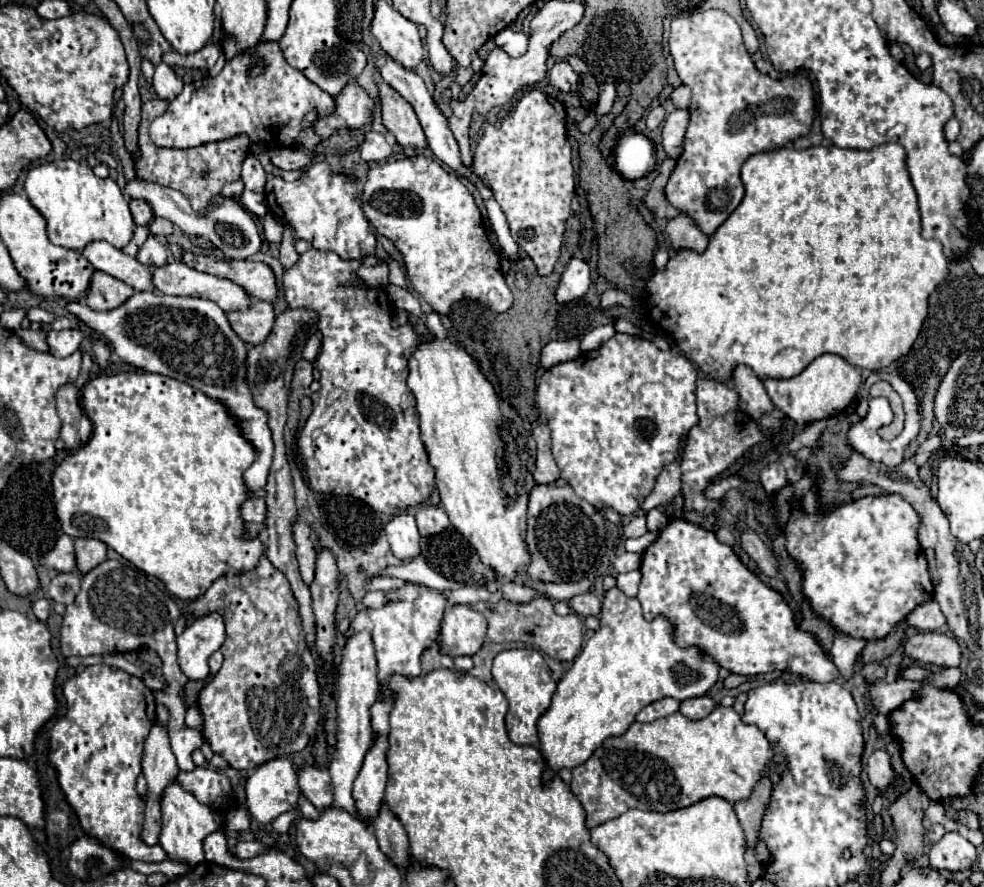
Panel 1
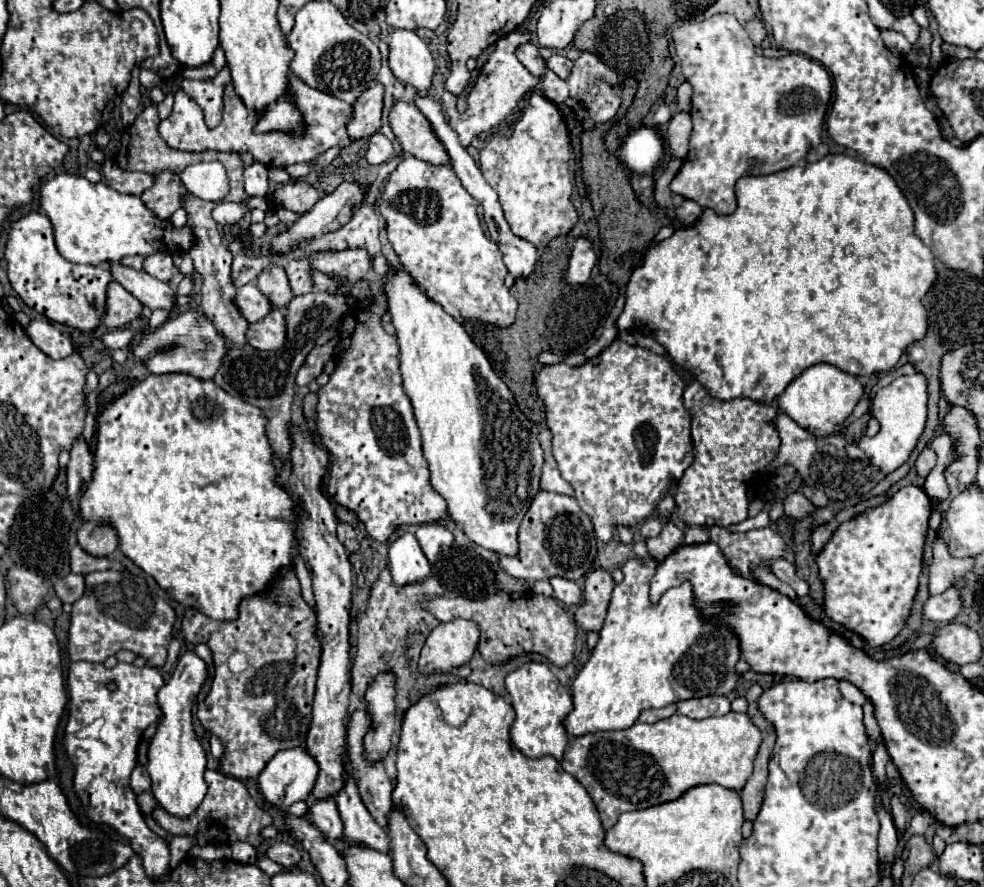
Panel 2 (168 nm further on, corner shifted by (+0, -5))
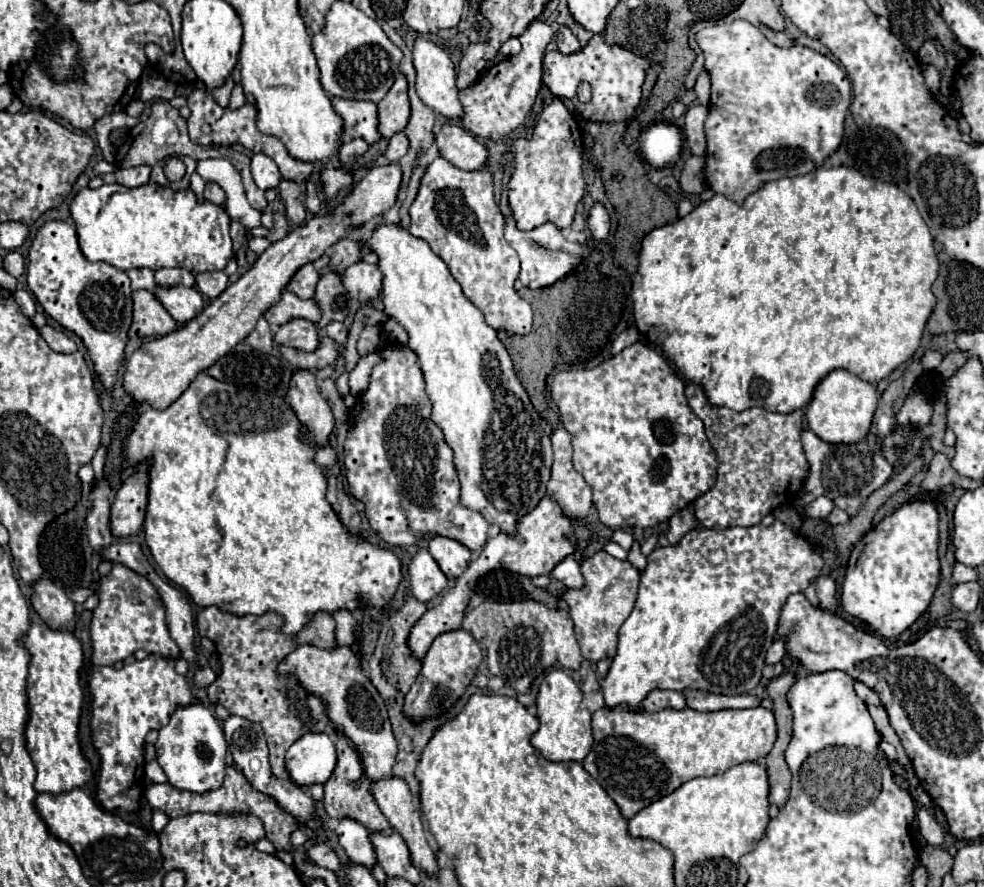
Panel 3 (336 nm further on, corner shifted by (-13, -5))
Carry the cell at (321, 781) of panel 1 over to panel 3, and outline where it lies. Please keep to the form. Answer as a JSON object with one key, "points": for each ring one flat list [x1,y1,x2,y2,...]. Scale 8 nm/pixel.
{"points":[[341,818,335,834,351,862,363,864,367,868,371,868,375,864,373,844,369,842,369,832,361,822,357,822,353,818]]}

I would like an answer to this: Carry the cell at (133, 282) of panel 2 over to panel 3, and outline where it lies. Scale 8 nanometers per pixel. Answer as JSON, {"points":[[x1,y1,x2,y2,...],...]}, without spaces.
{"points":[[155,286,153,294,171,314,171,318,181,324,193,320,205,306,203,296,195,288,187,286]]}

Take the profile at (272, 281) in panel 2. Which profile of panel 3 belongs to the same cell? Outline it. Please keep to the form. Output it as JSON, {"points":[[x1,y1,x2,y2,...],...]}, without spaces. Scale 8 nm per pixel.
{"points":[[305,264,305,266,301,266,295,272,295,276,291,278,291,282,287,284,287,290,293,292,293,294,297,294,299,298,309,300,313,296,313,292,315,292,315,286,317,286,319,278,321,278,321,274,313,268,313,264]]}

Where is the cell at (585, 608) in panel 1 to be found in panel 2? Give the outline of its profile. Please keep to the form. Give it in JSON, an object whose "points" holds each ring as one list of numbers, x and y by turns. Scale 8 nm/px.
{"points":[[552,576,550,584,554,588,554,596,566,604,566,606,578,606,582,602,582,590,576,582,560,578,560,576]]}

